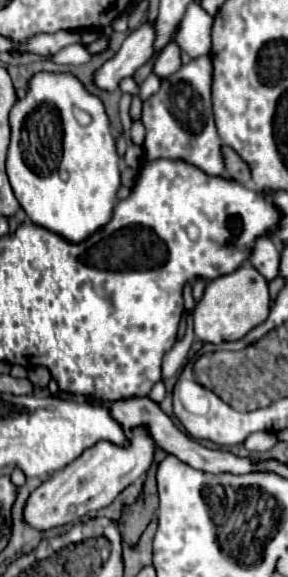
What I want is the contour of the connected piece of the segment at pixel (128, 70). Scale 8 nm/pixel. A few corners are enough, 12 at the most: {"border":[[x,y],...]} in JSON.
{"border":[[143,24],[121,50],[93,72],[99,90],[113,92],[155,54],[155,30]]}

